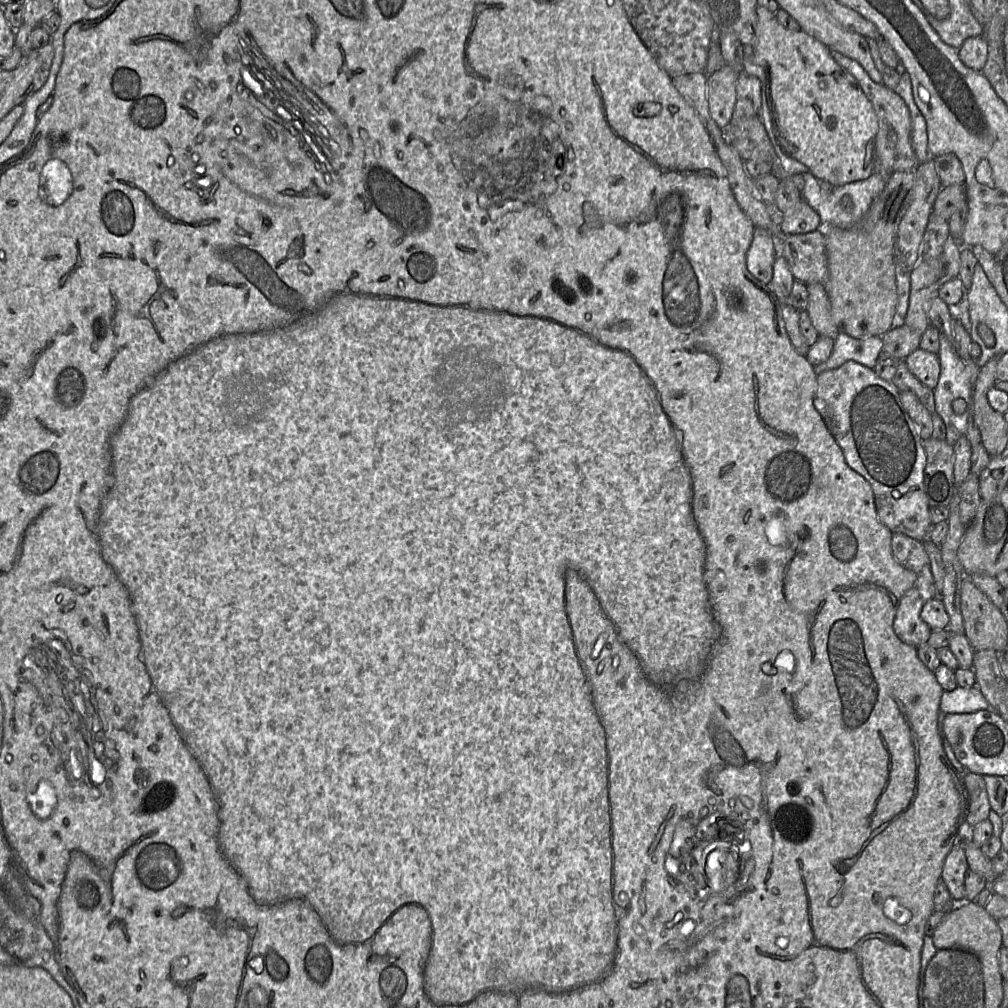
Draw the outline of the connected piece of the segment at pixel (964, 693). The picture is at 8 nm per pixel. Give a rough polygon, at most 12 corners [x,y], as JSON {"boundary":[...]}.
{"boundary":[[979,687],[944,690],[940,709],[947,714],[991,708]]}

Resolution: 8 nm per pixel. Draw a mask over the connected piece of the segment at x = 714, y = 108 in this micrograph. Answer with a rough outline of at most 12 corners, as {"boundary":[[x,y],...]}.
{"boundary":[[724,64],[707,76],[712,118],[725,129],[739,73]]}

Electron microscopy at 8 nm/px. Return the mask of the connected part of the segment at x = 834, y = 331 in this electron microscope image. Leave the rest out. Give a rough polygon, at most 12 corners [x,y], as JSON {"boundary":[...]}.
{"boundary":[[824,284],[807,285],[807,312],[819,336],[836,339]]}

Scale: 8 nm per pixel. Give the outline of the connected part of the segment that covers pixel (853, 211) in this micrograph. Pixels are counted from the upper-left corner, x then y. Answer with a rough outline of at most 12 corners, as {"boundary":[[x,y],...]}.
{"boundary":[[808,171],[802,199],[819,214],[822,231],[858,225],[887,182],[867,179],[827,195]]}

